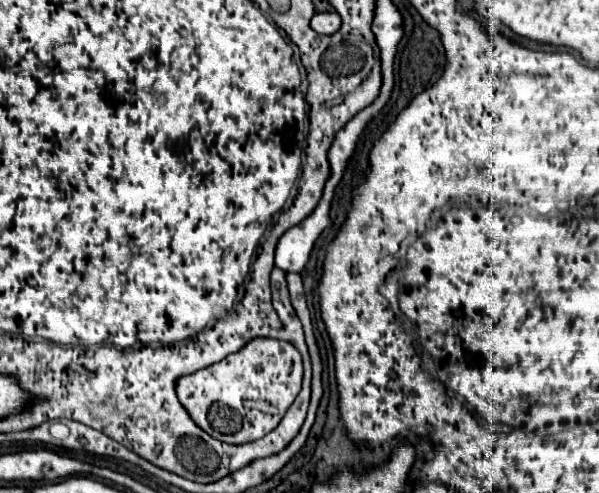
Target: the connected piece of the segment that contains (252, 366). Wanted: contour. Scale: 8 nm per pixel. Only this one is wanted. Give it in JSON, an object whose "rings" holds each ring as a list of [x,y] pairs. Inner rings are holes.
{"rings":[[[252,339],[220,363],[180,377],[176,391],[180,403],[206,433],[218,441],[240,445],[270,433],[300,393],[300,385],[302,357],[292,343],[278,339]]]}

